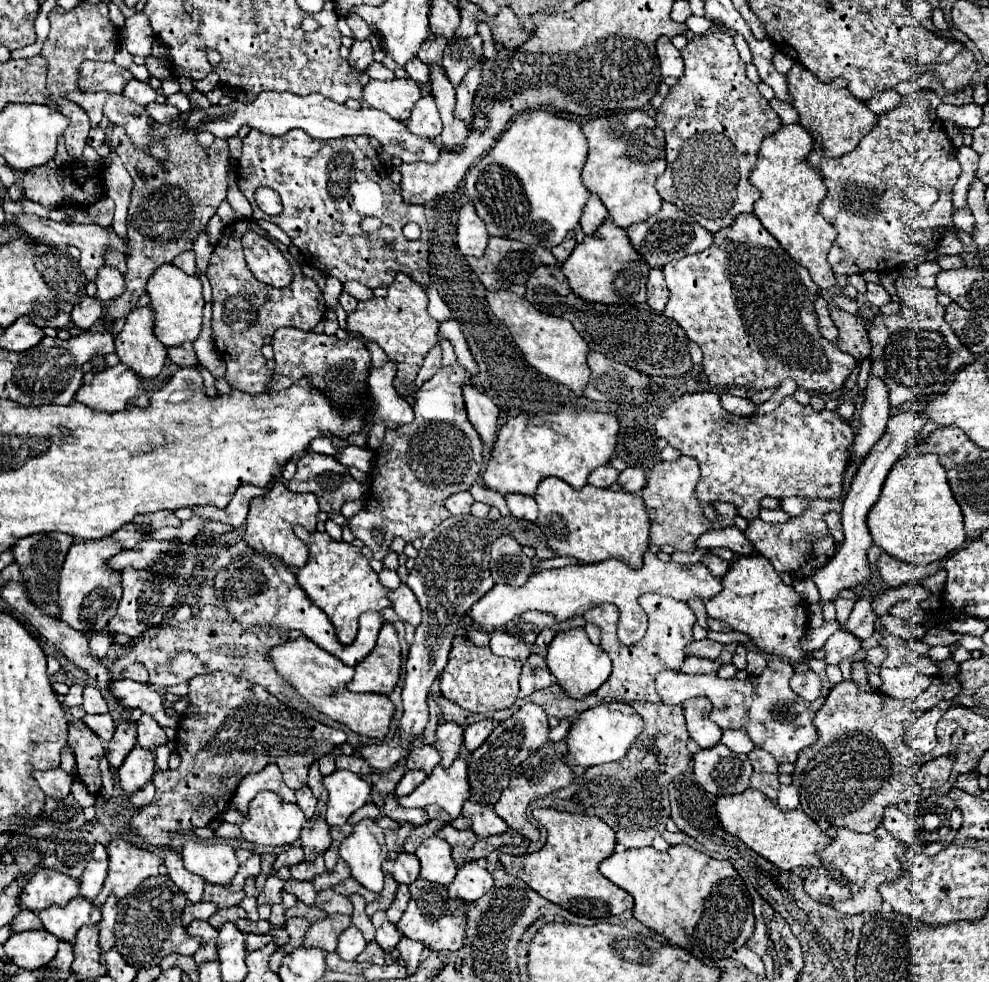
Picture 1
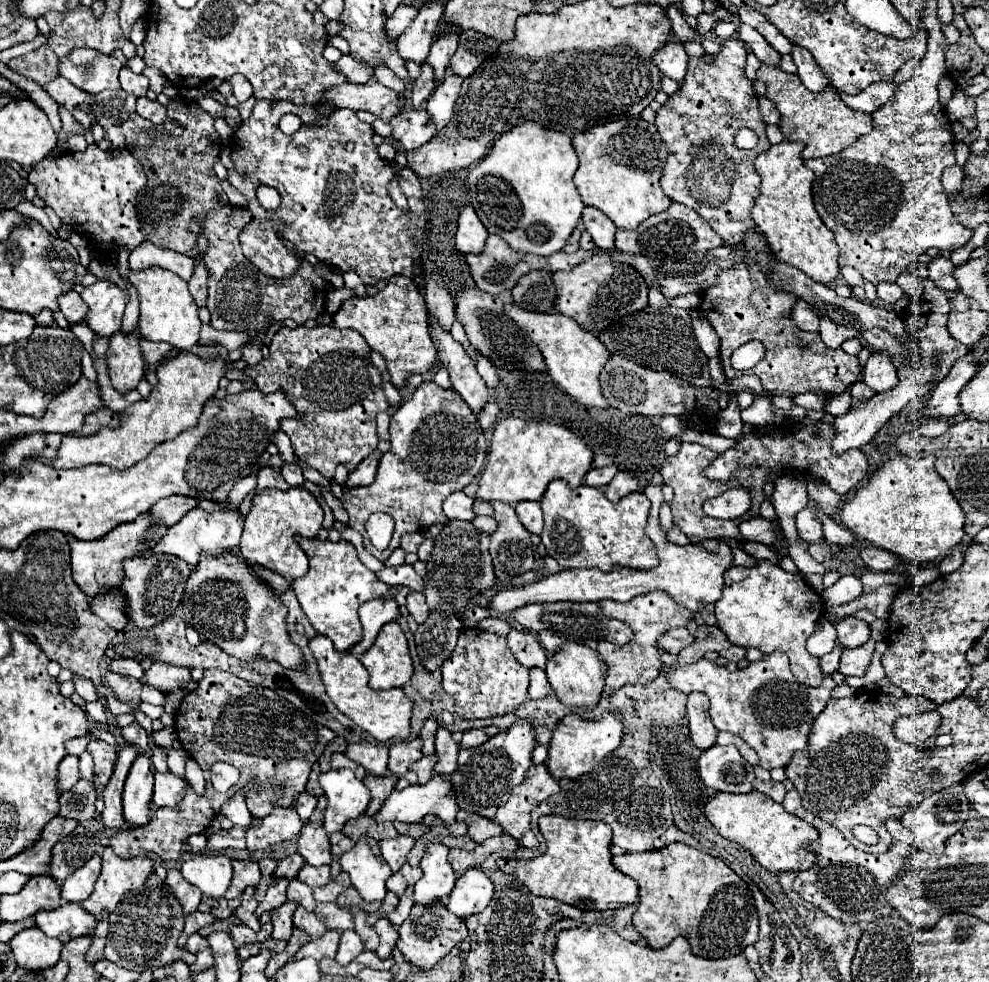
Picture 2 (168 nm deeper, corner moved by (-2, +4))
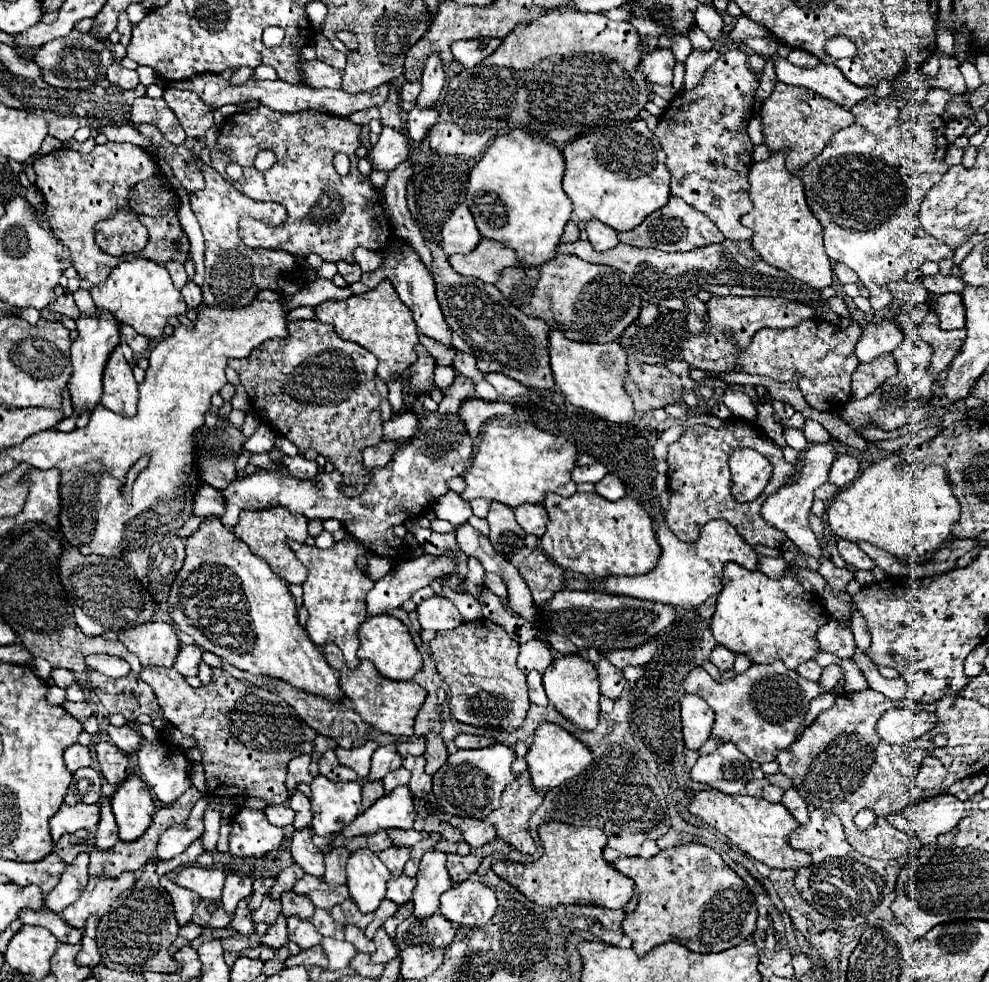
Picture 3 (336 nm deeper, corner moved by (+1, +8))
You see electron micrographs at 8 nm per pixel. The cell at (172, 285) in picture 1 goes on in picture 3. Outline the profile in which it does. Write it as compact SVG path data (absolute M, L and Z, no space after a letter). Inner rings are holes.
M135 258L125 260L119 266L115 266L105 280L105 284L93 286L91 296L95 300L95 306L101 310L111 310L113 316L121 324L133 326L139 334L147 338L159 338L169 324L169 318L179 318L187 314L187 304L181 298L181 292L171 284L169 272L163 264L155 264L147 258Z

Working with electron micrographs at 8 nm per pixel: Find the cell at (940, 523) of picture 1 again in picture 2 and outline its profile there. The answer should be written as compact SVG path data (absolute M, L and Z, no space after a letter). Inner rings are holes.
M898 454L886 460L870 482L842 504L840 520L856 536L914 563L940 560L964 538L964 512L934 470L932 456L912 460Z

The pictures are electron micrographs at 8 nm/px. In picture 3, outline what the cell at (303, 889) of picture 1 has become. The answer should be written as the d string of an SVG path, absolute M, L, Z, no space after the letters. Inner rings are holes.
M291 890L291 892L283 892L281 902L283 902L283 910L281 910L283 916L299 916L299 918L313 916L315 906L311 904L309 896L303 896L303 894L297 894Z

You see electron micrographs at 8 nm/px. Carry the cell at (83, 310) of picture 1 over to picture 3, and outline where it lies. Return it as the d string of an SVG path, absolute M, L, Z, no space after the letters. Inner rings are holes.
M59 292L59 294L57 294L57 300L51 302L49 308L51 308L53 312L59 312L59 314L69 316L69 318L73 318L73 320L79 316L79 308L77 308L71 292Z

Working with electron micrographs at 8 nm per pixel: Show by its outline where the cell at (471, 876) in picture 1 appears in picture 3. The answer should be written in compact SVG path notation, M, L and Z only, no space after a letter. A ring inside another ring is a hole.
M475 876L463 880L463 884L453 884L441 896L439 912L453 924L483 926L489 922L497 908L497 898L491 888L481 884Z

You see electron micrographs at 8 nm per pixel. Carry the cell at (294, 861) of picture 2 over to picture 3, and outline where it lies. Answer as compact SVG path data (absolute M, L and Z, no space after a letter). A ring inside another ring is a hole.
M299 864L287 866L287 868L277 876L277 880L275 880L275 884L273 884L269 896L275 900L275 898L279 898L285 890L293 890L295 882L297 882L303 874L305 874L305 872L303 872L303 868L299 868Z

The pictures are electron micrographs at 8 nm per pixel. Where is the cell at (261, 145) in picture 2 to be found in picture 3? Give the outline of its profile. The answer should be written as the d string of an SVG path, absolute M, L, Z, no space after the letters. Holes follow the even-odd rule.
M257 106L225 120L219 134L219 146L223 150L211 152L211 166L221 176L225 176L227 162L241 164L243 178L233 182L233 186L253 200L279 202L289 214L289 220L279 228L241 218L239 236L249 248L287 250L295 256L315 252L327 262L355 262L353 250L359 246L373 252L387 248L391 240L391 222L381 204L383 188L377 188L369 178L365 182L357 168L359 156L355 152L361 146L359 124L323 112L305 110L285 114L267 106ZM259 150L271 150L277 156L277 162L267 172L259 172L253 166ZM337 152L345 152L351 158L351 170L347 176L339 176L333 168Z

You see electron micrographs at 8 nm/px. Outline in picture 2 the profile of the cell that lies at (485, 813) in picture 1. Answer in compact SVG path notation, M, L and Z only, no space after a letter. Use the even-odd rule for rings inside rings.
M464 810L458 812L456 820L468 824L468 836L470 836L476 844L484 842L484 840L490 838L490 836L502 836L502 832L504 832L496 822L492 822L492 820L488 820L488 818L482 818L482 816L472 816L470 812L464 812Z

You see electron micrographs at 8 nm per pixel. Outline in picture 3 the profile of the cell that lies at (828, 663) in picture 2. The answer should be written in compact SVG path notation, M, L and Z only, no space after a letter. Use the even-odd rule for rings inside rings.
M807 660L807 662L803 662L799 668L797 668L797 672L803 676L803 678L807 678L807 680L819 680L819 676L821 676L821 672L823 672L823 668L815 662L815 660Z

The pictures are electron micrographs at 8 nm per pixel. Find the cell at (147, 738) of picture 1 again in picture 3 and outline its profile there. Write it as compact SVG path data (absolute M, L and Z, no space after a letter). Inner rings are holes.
M125 724L121 728L117 726L109 726L107 728L111 742L125 754L135 754L139 750L139 744L143 744L143 736L139 734L139 730L131 724Z

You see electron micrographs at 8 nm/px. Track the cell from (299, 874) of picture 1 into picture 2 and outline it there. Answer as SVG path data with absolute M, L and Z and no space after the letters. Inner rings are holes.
M308 864L302 868L302 872L298 874L298 880L308 884L310 888L318 888L318 886L324 886L328 884L330 880L330 868L328 866L322 866L322 868L310 868Z

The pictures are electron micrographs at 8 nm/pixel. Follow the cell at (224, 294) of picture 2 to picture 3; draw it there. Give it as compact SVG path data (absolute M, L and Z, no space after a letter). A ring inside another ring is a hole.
M201 162L201 166L203 166L203 176L205 176L205 182L207 182L207 186L201 190L201 192L195 192L193 196L191 196L191 210L195 212L195 216L197 216L197 220L199 220L199 224L201 224L201 230L203 230L203 236L205 236L205 284L203 284L203 300L205 300L205 304L207 306L219 306L219 308L223 308L223 310L227 310L227 308L243 308L243 306L247 306L247 304L251 304L253 300L255 300L255 296L257 296L257 292L261 292L261 290L283 290L281 288L281 276L287 276L287 274L293 274L295 272L295 268L299 268L299 258L297 256L291 256L289 252L281 252L281 250L251 250L251 248L247 248L243 242L241 242L241 238L239 238L239 234L237 234L237 224L239 224L239 220L243 218L243 216L251 216L251 218L255 218L255 220L259 220L264 222L270 226L277 227L283 224L283 220L287 220L287 210L285 207L281 206L281 204L277 204L277 202L255 202L255 200L251 200L251 198L247 198L247 196L243 196L241 192L237 192L233 186L231 186L231 182L229 180L225 180L225 178L221 178L221 174L219 172L215 172L213 168L209 168L209 166L205 166L203 162Z

